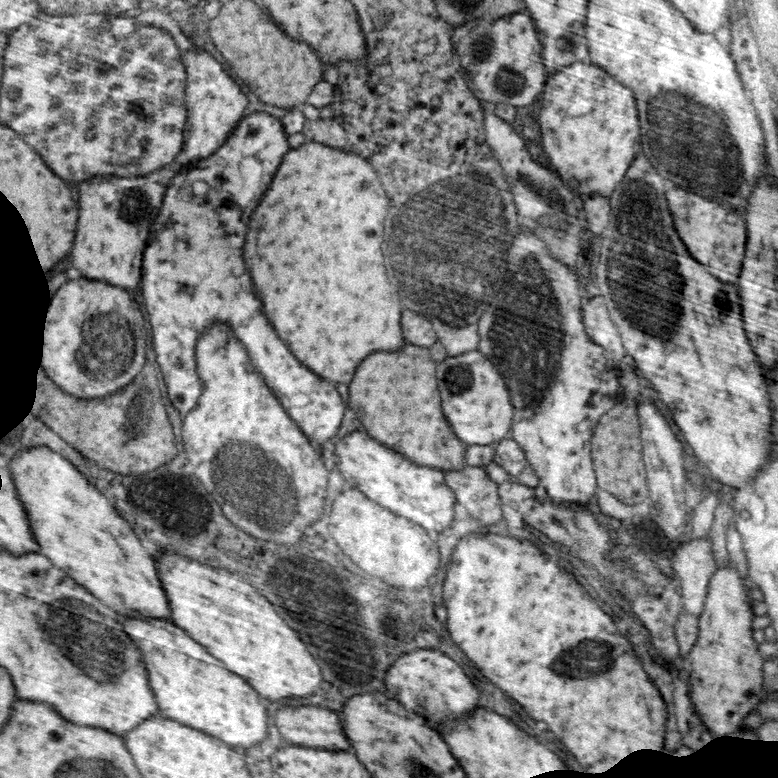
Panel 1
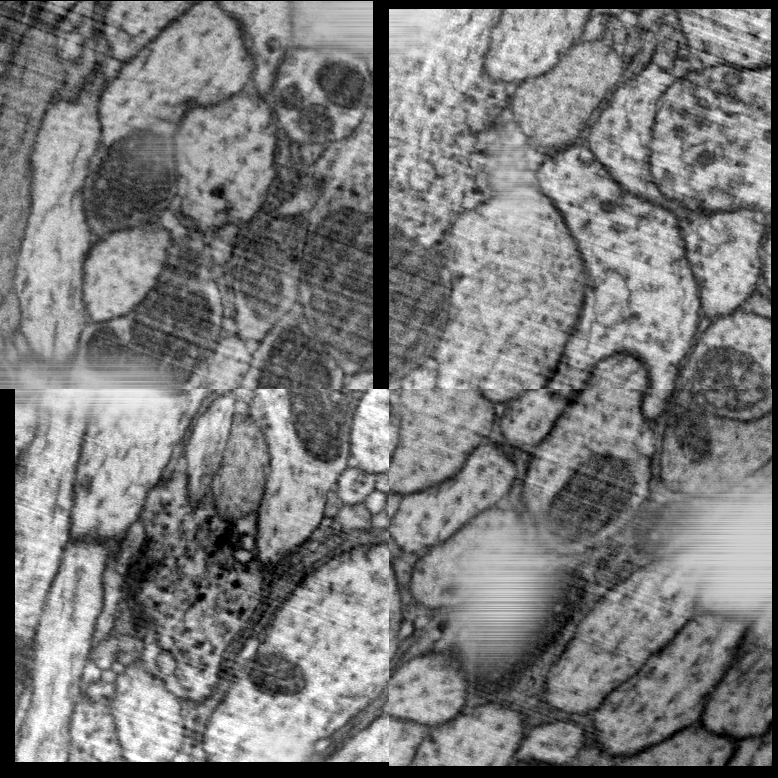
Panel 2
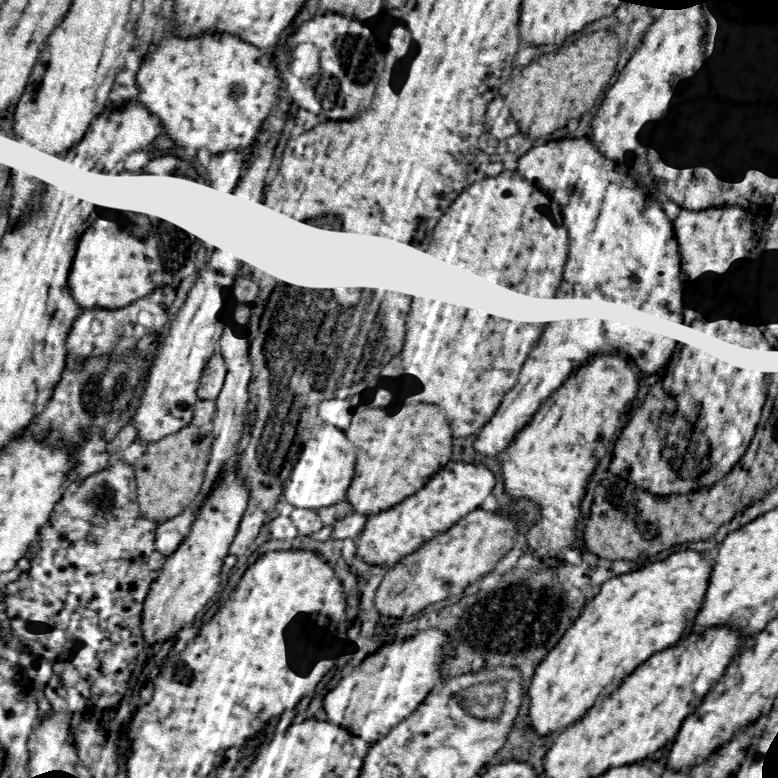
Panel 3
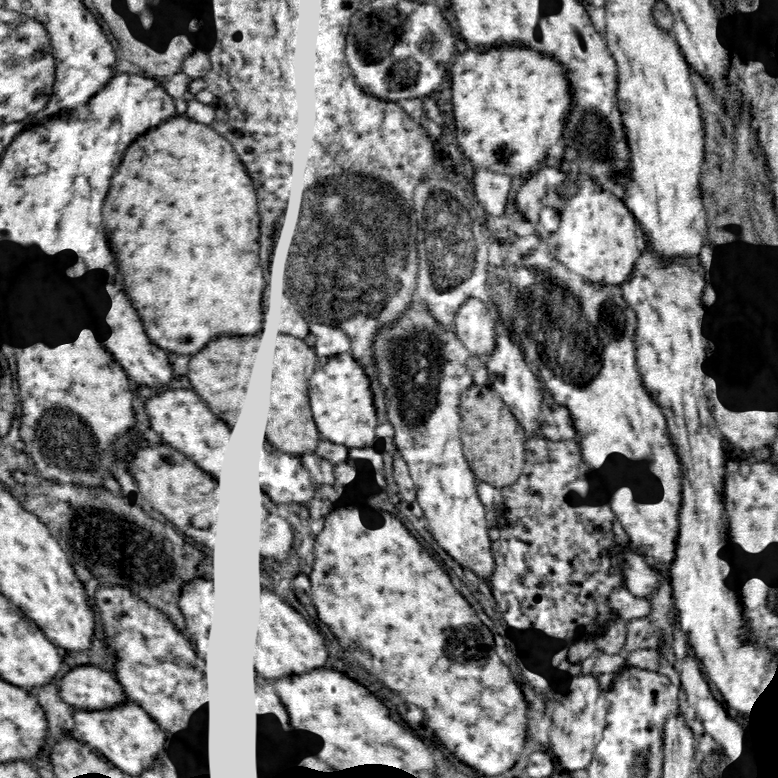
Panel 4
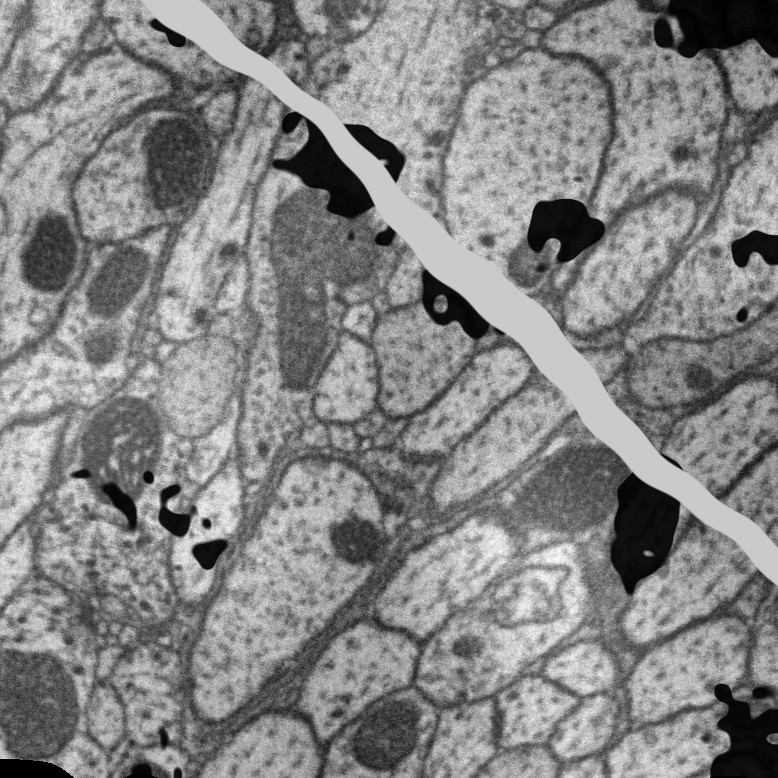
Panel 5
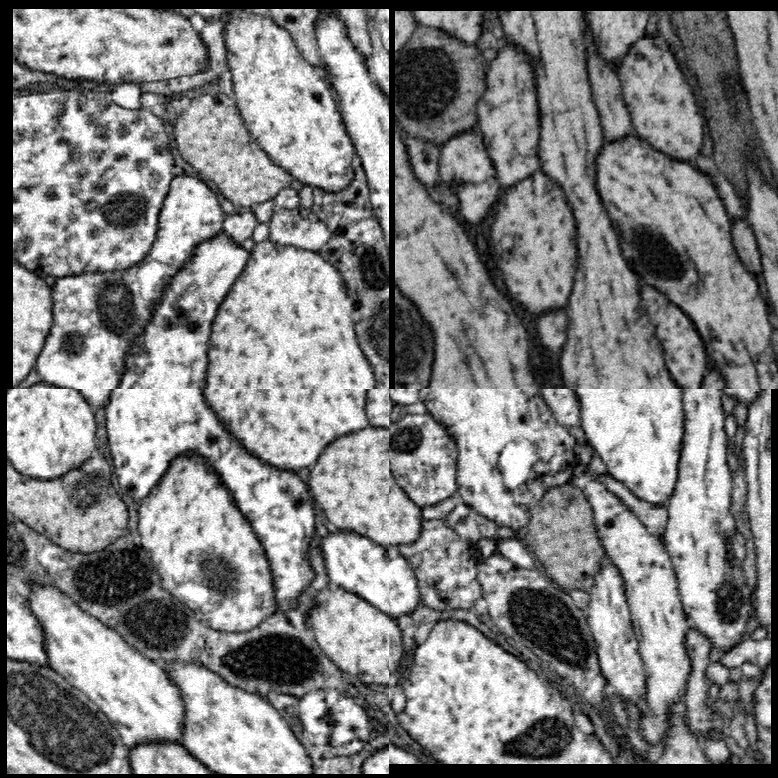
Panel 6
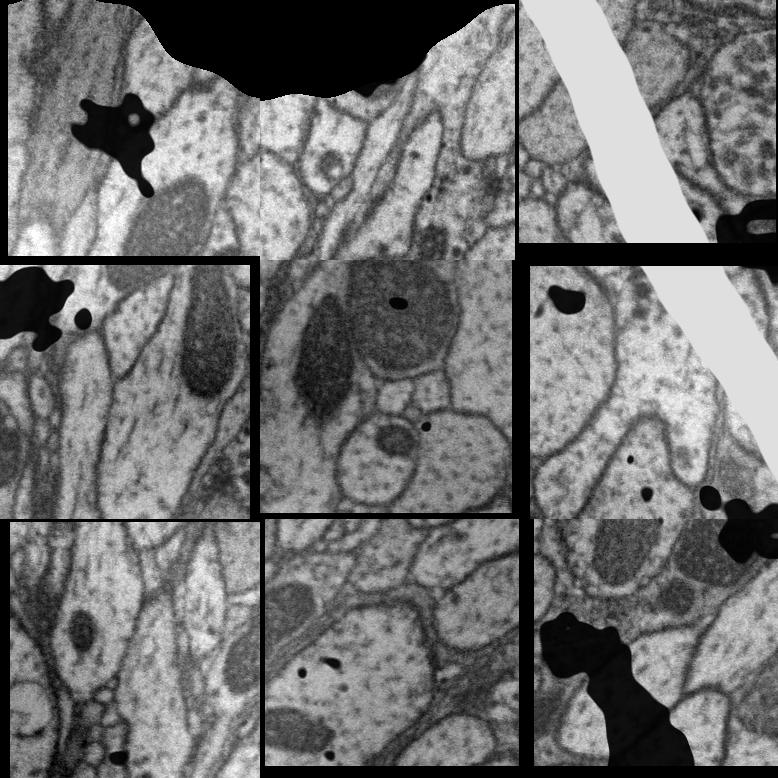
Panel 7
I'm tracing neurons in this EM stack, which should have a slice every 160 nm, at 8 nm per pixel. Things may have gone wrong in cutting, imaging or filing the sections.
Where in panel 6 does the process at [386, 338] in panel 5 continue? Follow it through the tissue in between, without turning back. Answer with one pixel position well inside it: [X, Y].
[356, 480]

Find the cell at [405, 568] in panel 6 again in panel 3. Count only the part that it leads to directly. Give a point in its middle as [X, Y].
[461, 486]

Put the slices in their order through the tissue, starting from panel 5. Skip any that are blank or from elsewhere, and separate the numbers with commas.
5, 3, 4, 2, 1, 7, 6

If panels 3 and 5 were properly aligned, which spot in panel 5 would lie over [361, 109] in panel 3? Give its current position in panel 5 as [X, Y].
[368, 32]

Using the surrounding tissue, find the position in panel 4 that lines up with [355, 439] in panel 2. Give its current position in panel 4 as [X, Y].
[374, 415]

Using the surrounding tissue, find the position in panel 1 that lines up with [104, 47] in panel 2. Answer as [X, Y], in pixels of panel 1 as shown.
[718, 0]

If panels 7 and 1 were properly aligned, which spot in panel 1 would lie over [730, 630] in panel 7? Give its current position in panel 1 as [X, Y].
[154, 589]

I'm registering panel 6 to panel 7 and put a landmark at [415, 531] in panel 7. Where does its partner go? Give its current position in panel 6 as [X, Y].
[406, 539]

